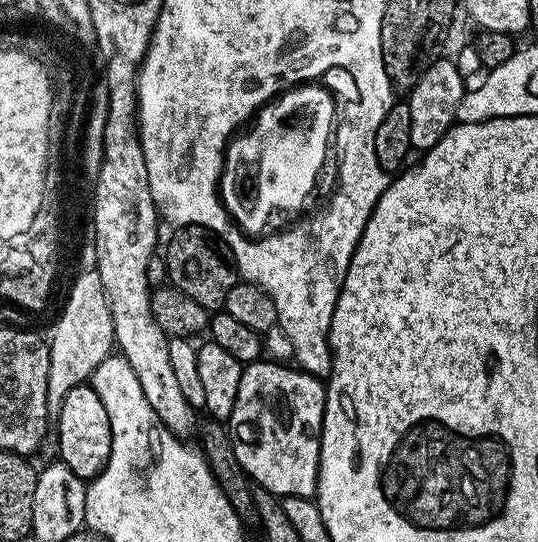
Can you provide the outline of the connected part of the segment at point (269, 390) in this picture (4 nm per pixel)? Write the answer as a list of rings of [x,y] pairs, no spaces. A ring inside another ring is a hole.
[[[258,359],[248,362],[242,368],[241,378],[239,379],[239,395],[235,399],[235,407],[231,411],[227,422],[230,437],[233,439],[235,447],[235,459],[239,459],[239,467],[249,476],[250,482],[254,486],[266,489],[274,497],[313,497],[317,491],[317,472],[319,471],[319,451],[321,450],[321,424],[325,414],[325,385],[322,378],[312,377],[310,373],[302,371],[300,368],[292,367],[288,369],[288,364],[278,363],[273,359]]]

